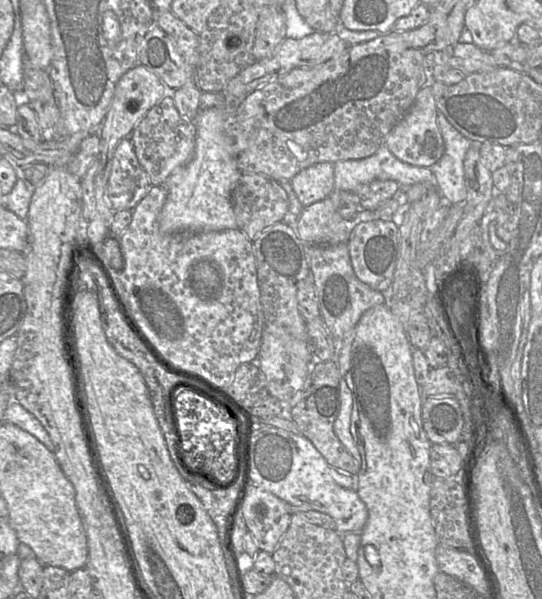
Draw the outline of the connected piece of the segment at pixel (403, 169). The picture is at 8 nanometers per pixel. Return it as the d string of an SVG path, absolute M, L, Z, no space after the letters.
M385 145L367 158L338 161L333 165L334 190L357 192L376 180L393 180L400 187L427 183L436 188L435 177L430 168L400 161Z

